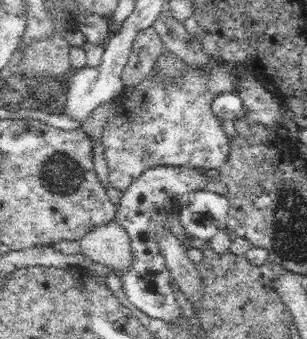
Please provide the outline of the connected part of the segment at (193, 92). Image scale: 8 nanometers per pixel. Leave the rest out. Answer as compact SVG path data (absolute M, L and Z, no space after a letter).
M191 66L183 71L179 80L173 82L162 82L153 69L142 81L142 85L136 86L133 92L121 92L113 100L114 117L109 118L101 138L109 174L106 179L108 185L124 192L144 171L157 165L220 169L229 157L231 139L224 133L222 121L212 111L211 103L214 98L206 82L206 72L202 68Z

